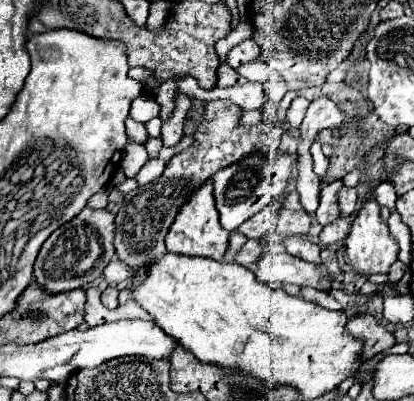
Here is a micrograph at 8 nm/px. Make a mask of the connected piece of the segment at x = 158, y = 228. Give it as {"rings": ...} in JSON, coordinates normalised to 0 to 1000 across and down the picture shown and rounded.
{"rings":[[[556,249],[502,254],[498,284],[488,289],[488,304],[478,309],[478,319],[469,329],[469,359],[459,369],[449,369],[444,379],[435,379],[430,389],[420,389],[401,409],[401,424],[382,449],[304,484],[300,509],[280,534],[275,613],[280,613],[280,633],[314,668],[348,678],[353,658],[362,658],[367,648],[386,643],[401,628],[396,589],[401,589],[430,519],[449,504],[449,494],[493,449],[502,449],[527,424],[575,404],[580,394],[599,389],[614,374],[643,374],[652,384],[662,384],[671,374],[676,339],[686,324],[671,314],[657,314],[647,304],[628,304],[618,314],[585,314],[580,309],[585,284],[589,284],[589,274]]]}

